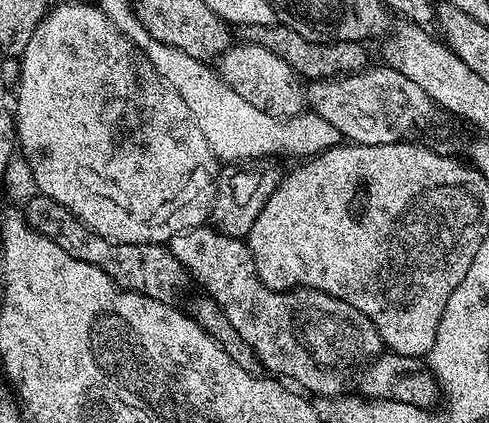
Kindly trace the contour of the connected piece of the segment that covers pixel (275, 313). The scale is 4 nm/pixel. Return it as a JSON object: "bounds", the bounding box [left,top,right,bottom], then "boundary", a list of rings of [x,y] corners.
{"bounds":[170,223,382,399],"boundary":[[[205,223],[193,229],[178,231],[178,235],[172,237],[170,248],[174,259],[182,263],[191,280],[195,284],[197,281],[204,288],[201,290],[222,306],[238,335],[242,335],[242,339],[246,339],[246,343],[254,347],[254,355],[258,355],[261,366],[269,374],[279,375],[281,378],[289,377],[284,378],[289,382],[297,381],[292,383],[299,386],[305,394],[316,399],[341,396],[347,390],[344,388],[347,387],[352,372],[354,377],[357,371],[363,370],[375,357],[380,356],[382,342],[378,331],[371,319],[362,315],[362,311],[358,311],[358,307],[350,307],[350,303],[346,303],[340,297],[332,297],[329,293],[317,289],[277,291],[266,287],[266,283],[262,283],[254,267],[254,259],[248,250],[247,240],[219,233],[211,224]]]}

